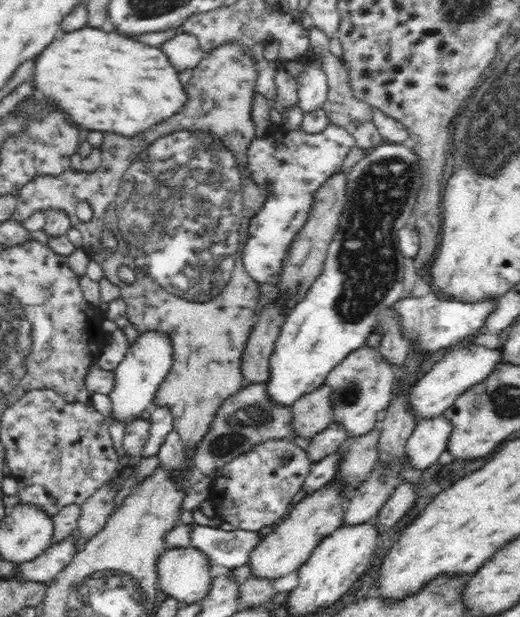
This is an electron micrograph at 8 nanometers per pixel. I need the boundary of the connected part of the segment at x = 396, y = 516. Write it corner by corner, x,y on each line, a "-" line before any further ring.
401,483
389,495
389,499
383,504
375,518
376,533
378,537
385,534
396,522
408,512
414,504
416,495
413,487
408,483

